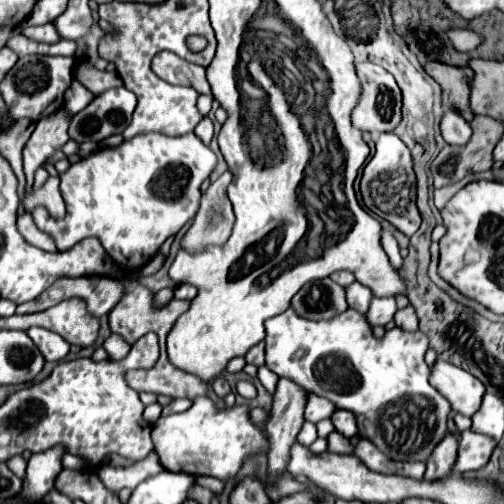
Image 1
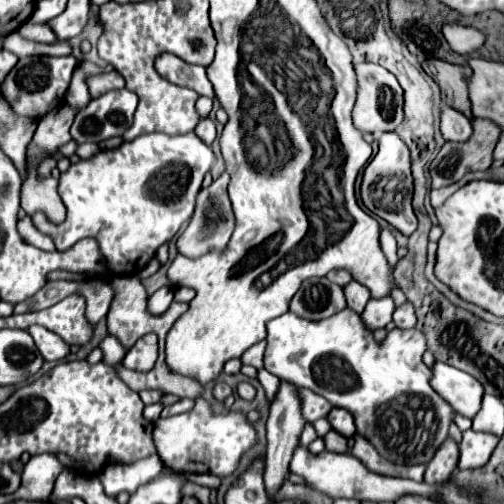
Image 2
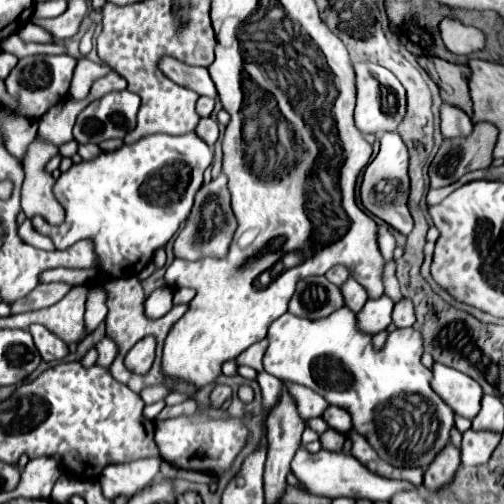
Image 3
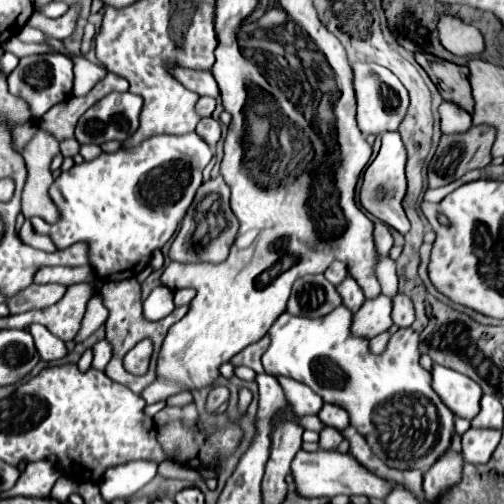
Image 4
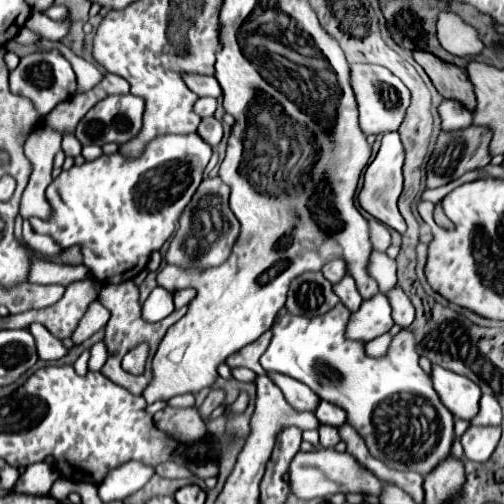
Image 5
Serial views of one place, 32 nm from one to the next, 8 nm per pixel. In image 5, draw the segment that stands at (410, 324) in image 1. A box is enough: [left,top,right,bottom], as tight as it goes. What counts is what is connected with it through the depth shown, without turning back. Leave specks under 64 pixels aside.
[390,286,414,328]

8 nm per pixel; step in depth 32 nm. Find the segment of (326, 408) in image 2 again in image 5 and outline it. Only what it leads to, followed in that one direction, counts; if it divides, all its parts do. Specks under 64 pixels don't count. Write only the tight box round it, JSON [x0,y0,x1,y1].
[268,374,320,412]

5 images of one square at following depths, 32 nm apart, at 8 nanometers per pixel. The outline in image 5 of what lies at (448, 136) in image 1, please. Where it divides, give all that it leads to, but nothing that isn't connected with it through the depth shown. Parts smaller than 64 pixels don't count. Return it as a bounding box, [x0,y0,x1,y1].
[438,100,472,132]

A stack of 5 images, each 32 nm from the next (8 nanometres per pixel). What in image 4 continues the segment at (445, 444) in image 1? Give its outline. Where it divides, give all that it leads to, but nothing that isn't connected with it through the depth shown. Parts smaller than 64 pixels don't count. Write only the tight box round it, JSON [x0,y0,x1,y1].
[424,448,462,500]

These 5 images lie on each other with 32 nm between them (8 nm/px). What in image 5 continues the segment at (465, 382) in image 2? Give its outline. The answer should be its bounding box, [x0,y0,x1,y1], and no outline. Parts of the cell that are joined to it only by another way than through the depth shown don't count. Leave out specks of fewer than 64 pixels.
[432,366,480,420]

